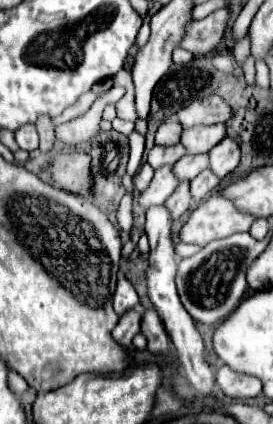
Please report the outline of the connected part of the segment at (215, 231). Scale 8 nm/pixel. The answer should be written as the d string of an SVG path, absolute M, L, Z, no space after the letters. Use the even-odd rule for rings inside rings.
M212 195L192 211L190 219L182 225L178 239L184 243L206 245L214 239L230 237L238 231L248 231L252 223L252 215L240 213L228 199Z

